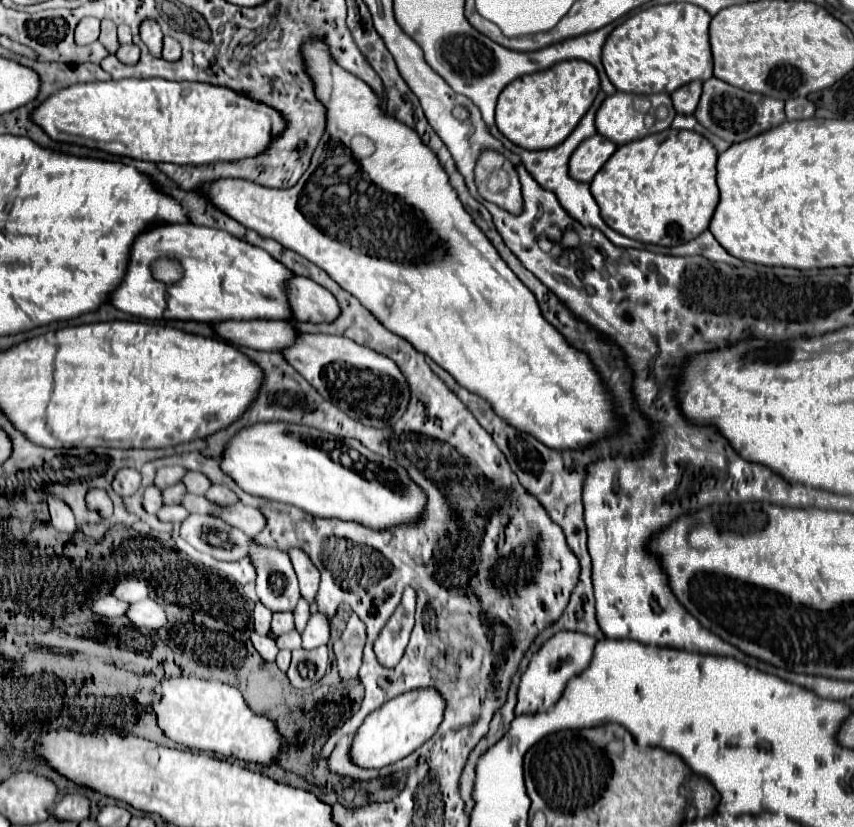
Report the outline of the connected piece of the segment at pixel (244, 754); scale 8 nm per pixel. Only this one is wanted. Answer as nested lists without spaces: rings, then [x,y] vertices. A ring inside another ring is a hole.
[[[197,677],[161,681],[155,687],[155,713],[159,727],[169,739],[197,751],[269,765],[277,763],[285,745],[285,737],[277,731],[277,725],[269,717],[253,713],[241,691],[221,681],[203,681]]]

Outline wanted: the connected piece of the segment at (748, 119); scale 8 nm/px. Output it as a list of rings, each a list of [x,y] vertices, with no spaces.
[[[711,77],[703,83],[703,95],[697,105],[695,117],[705,129],[715,133],[717,137],[721,137],[729,143],[739,143],[739,141],[751,139],[755,135],[769,131],[769,129],[777,127],[779,123],[783,123],[785,111],[783,111],[783,101],[779,101],[779,99],[749,93],[749,91],[731,87],[729,83],[721,81],[717,77]]]

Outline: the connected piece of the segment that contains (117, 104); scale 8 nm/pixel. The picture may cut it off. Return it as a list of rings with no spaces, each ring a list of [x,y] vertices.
[[[157,77],[77,83],[53,93],[53,97],[43,101],[33,111],[33,121],[57,141],[87,145],[91,149],[101,149],[139,161],[167,161],[177,165],[205,165],[261,155],[261,151],[265,151],[265,147],[269,147],[269,143],[277,139],[281,131],[285,131],[285,119],[281,119],[281,111],[273,111],[273,107],[251,99],[247,93],[239,93],[229,87],[217,87],[213,83],[165,81]]]

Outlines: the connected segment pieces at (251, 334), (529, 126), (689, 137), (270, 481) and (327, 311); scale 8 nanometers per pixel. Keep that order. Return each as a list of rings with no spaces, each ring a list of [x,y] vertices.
[[[225,321],[217,323],[215,331],[221,339],[237,347],[251,347],[259,351],[283,351],[299,337],[299,331],[291,321]]]
[[[581,59],[557,63],[549,69],[519,77],[501,91],[497,101],[495,121],[499,131],[515,145],[531,151],[551,149],[565,141],[577,127],[581,117],[589,111],[601,89],[599,73],[591,63]]]
[[[665,129],[661,133],[647,135],[639,141],[621,145],[613,153],[613,159],[609,159],[609,163],[605,163],[605,167],[601,167],[601,171],[593,177],[591,193],[597,205],[601,207],[601,217],[605,219],[605,223],[625,237],[657,245],[661,237],[665,237],[667,225],[679,223],[683,229],[683,241],[691,241],[709,227],[709,221],[719,203],[715,165],[717,165],[717,149],[703,135],[695,131]]]
[[[277,421],[239,431],[225,449],[221,469],[251,495],[295,505],[313,517],[355,521],[375,531],[419,523],[427,507],[425,491],[411,483],[397,461],[369,451],[357,439],[325,435],[305,425]]]
[[[293,277],[289,281],[289,301],[297,321],[333,323],[333,319],[341,315],[341,307],[333,293],[307,277]]]

